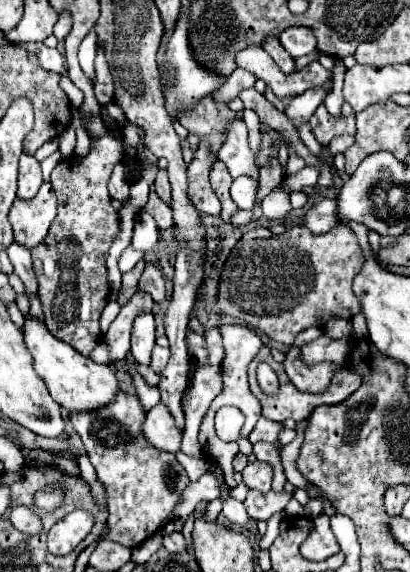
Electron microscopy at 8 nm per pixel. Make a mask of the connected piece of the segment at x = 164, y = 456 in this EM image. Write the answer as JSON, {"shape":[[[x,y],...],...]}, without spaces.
{"shape":[[[118,394],[112,406],[96,410],[96,414],[72,414],[70,422],[80,434],[90,462],[96,470],[98,482],[104,486],[108,502],[108,534],[106,540],[118,542],[126,548],[134,548],[150,538],[162,524],[162,520],[180,502],[184,488],[188,486],[188,476],[176,456],[170,452],[152,450],[144,446],[140,438],[140,426],[146,414],[142,412],[138,396]]]}

